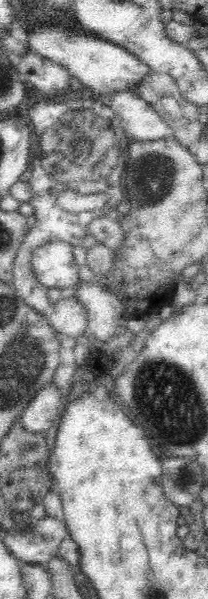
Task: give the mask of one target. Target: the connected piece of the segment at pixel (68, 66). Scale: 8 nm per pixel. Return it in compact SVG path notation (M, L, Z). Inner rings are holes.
M40 27L28 33L27 39L32 52L63 67L71 77L75 77L81 83L85 94L114 95L132 92L136 85L140 85L154 72L148 64L124 48L97 37L76 35L69 29Z

